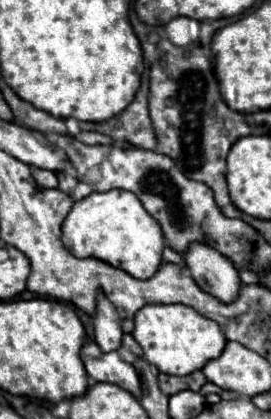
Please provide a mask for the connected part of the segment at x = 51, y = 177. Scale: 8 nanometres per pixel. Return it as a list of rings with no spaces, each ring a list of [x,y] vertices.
[[[32,167],[32,177],[36,179],[36,183],[38,183],[40,187],[46,187],[46,189],[58,187],[58,177],[56,177],[54,171],[46,171],[46,169]]]

